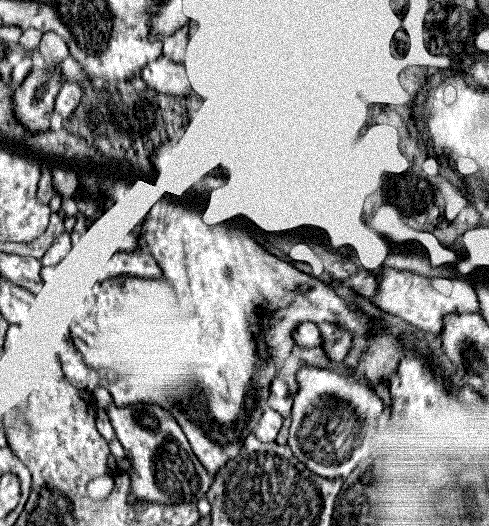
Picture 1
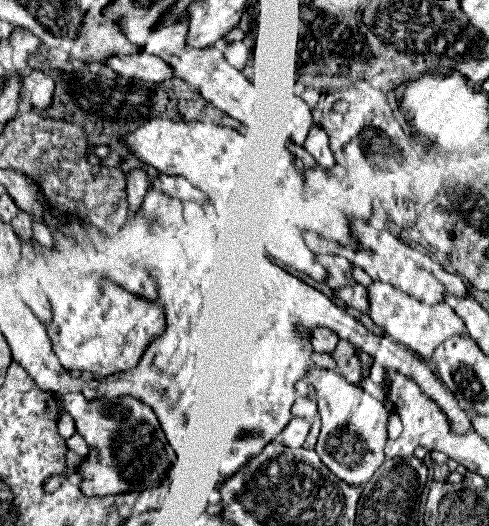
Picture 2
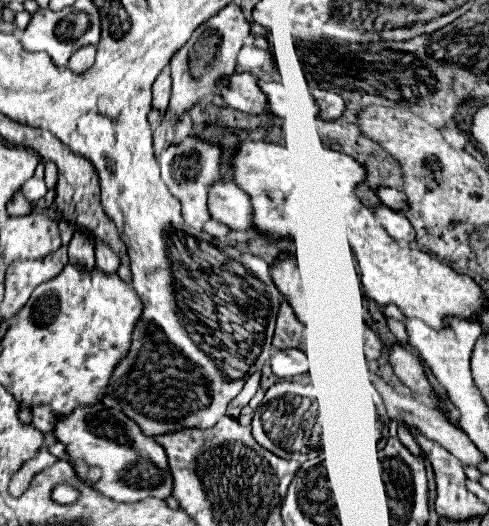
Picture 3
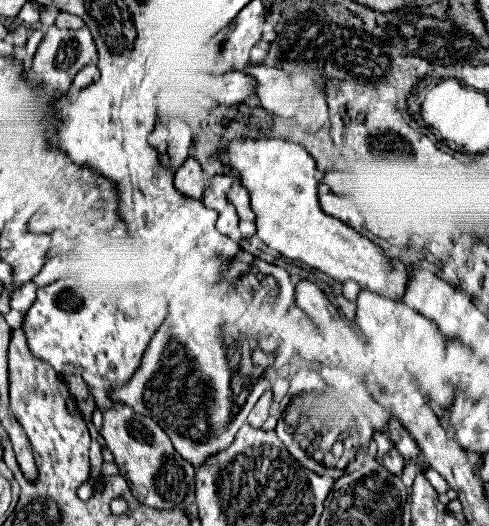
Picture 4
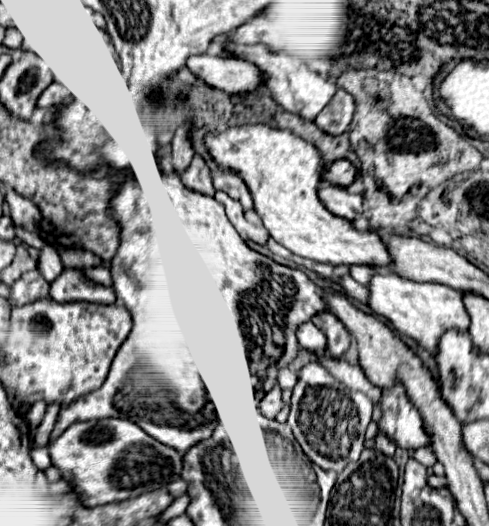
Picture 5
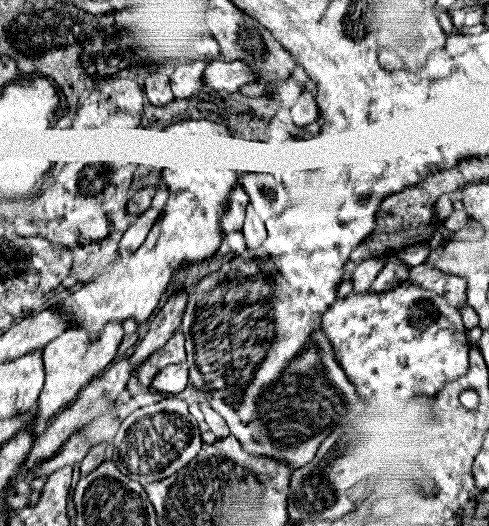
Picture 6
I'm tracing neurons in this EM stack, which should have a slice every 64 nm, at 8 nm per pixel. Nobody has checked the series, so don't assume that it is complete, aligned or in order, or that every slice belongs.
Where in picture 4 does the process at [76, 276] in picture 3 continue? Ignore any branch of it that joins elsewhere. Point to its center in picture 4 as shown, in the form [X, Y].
[85, 326]

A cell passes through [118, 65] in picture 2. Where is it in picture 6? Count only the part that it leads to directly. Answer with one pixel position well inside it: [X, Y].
[224, 77]

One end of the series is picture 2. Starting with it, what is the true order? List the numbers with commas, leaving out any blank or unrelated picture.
2, 1, 5, 4, 6, 3

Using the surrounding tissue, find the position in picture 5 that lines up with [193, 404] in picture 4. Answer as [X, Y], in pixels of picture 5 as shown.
[164, 394]

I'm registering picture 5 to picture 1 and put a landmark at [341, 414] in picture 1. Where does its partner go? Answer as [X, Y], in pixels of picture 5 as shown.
[334, 411]

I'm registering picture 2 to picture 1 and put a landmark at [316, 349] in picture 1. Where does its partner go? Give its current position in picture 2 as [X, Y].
[340, 361]

